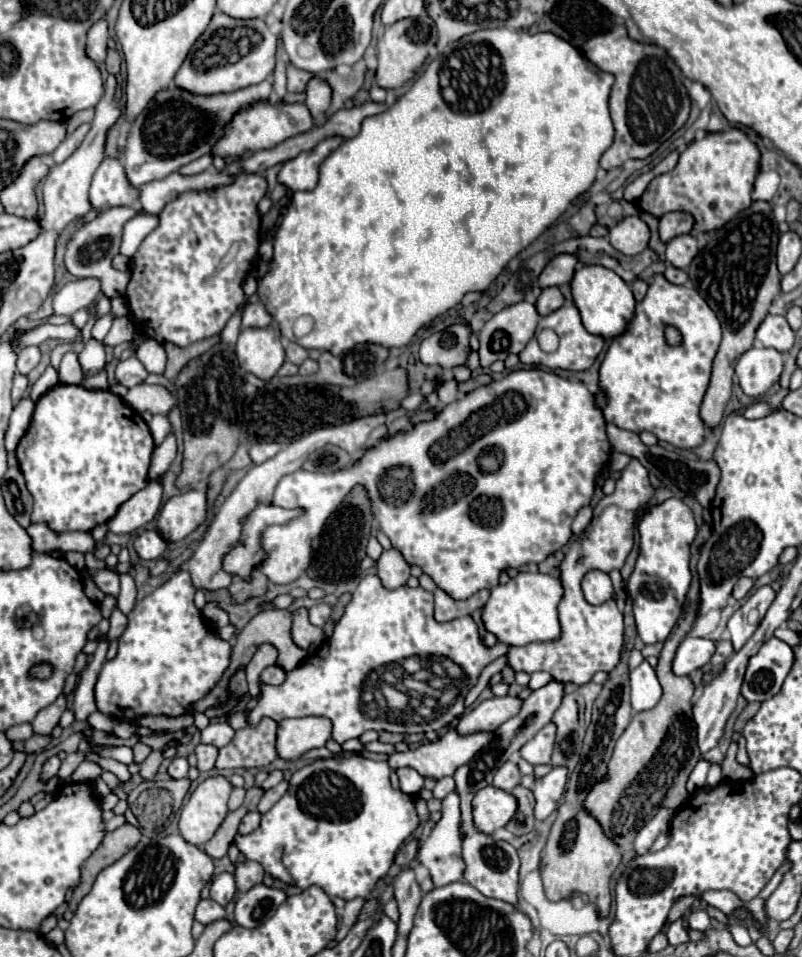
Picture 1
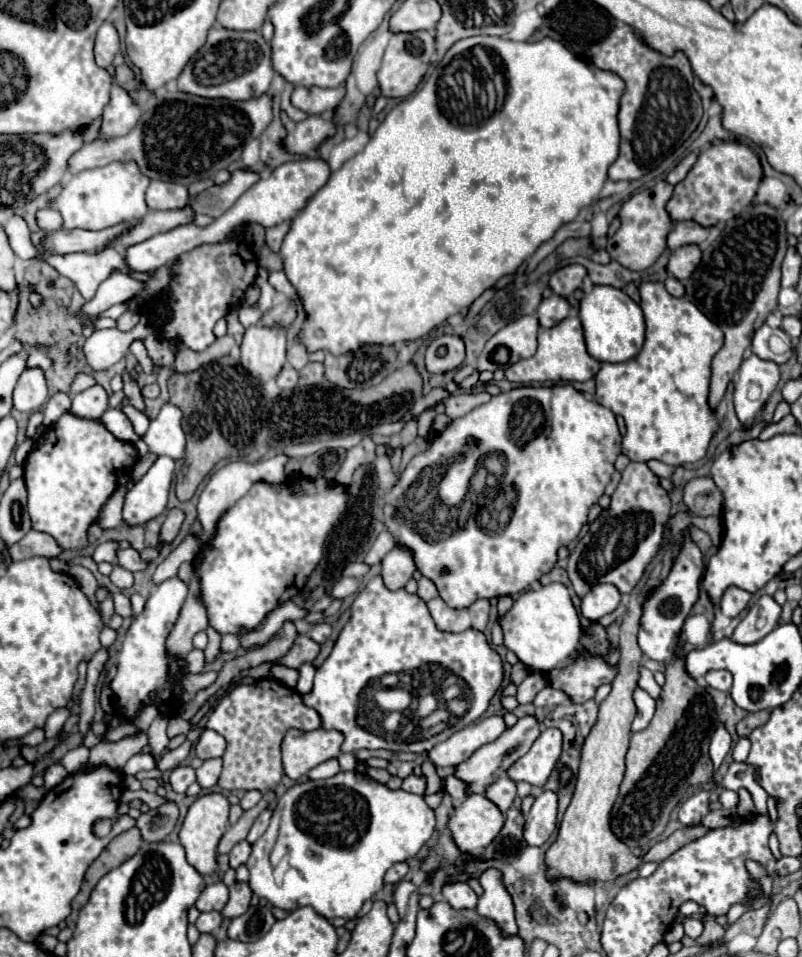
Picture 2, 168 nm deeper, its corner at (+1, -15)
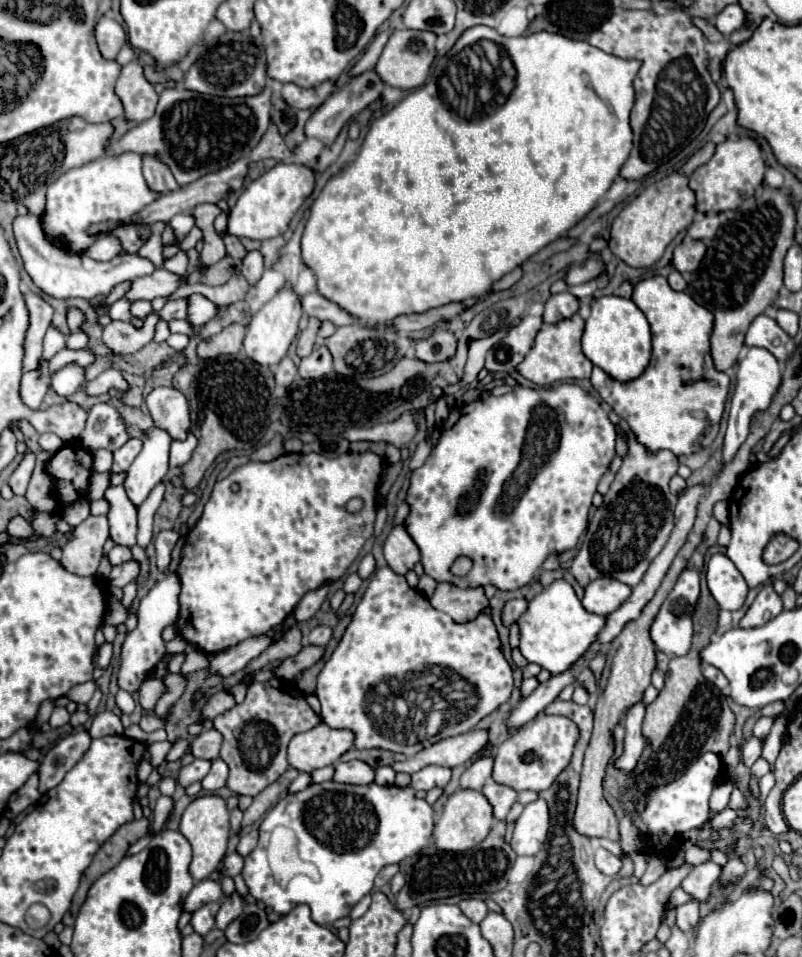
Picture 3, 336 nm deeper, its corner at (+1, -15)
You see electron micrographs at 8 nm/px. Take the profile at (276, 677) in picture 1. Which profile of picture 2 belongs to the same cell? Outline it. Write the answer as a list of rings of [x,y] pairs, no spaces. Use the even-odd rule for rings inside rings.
[[[260,679],[252,685],[236,685],[212,711],[208,717],[208,729],[220,733],[228,747],[224,753],[224,769],[218,785],[222,789],[258,789],[262,793],[270,791],[282,779],[280,761],[280,741],[290,727],[318,729],[320,717],[314,709],[306,707],[298,691],[286,687],[276,679]]]

